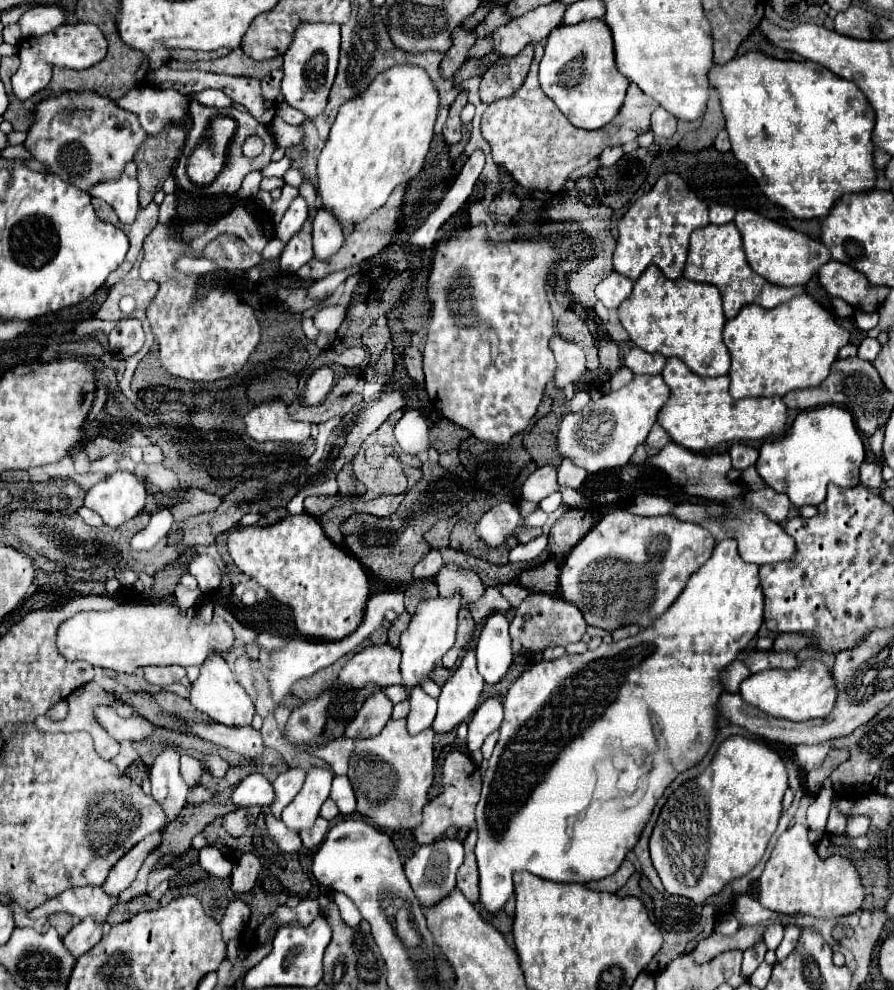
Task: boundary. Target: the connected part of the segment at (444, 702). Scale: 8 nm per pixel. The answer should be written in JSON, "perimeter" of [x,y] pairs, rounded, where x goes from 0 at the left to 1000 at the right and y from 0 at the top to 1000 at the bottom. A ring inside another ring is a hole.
{"perimeter":[[[525,657],[511,679],[498,689],[493,695],[491,703],[491,717],[489,725],[484,729],[484,739],[487,741],[498,741],[511,735],[516,729],[525,727],[536,713],[536,703],[540,699],[540,685],[534,679],[534,669],[531,669],[531,659]]]}

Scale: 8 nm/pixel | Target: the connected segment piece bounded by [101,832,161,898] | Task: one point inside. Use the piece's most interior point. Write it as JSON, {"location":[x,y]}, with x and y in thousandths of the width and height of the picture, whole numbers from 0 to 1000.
{"location":[136,883]}

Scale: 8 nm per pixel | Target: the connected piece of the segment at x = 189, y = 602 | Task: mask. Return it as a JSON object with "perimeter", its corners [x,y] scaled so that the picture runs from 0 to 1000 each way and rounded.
{"perimeter":[[[202,590],[196,594],[196,610],[198,610],[198,614],[200,614],[200,618],[202,620],[209,620],[211,616],[214,616],[214,612],[216,612],[216,608],[218,608],[218,604],[223,602],[223,594],[220,596],[207,596]]]}

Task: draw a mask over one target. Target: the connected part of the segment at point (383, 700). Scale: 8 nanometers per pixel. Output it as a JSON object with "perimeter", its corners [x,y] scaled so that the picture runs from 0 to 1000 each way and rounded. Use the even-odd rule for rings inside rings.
{"perimeter":[[[422,699],[411,705],[406,715],[402,717],[399,725],[386,735],[386,745],[417,745],[422,743],[428,733],[437,725],[437,707],[428,701]]]}

